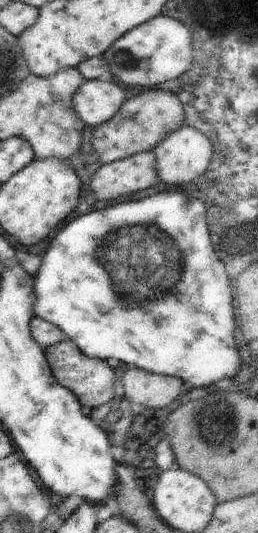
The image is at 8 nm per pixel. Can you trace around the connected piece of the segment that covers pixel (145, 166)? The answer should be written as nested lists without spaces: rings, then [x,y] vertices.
[[[140,152],[123,160],[103,164],[92,175],[92,191],[98,199],[120,199],[154,187],[159,181],[154,152]]]

